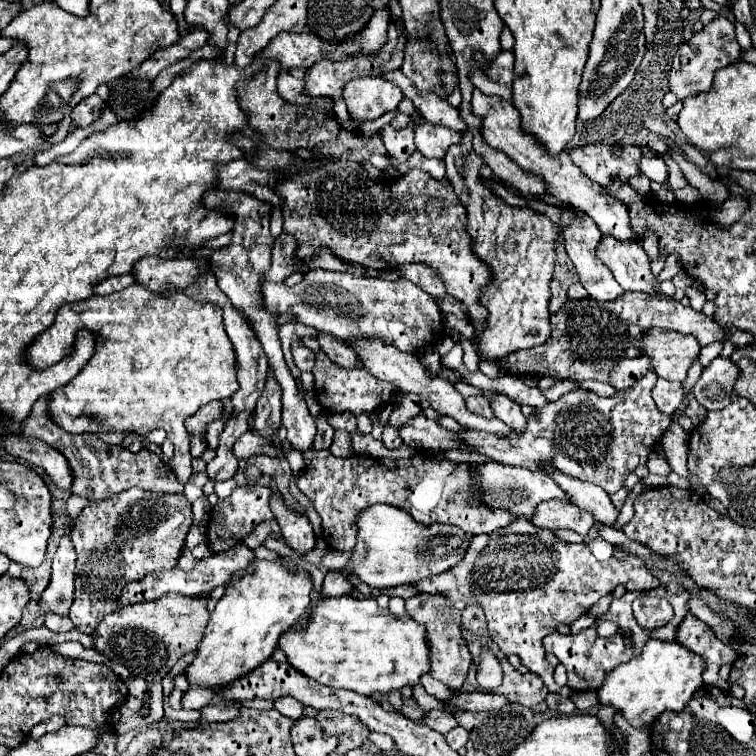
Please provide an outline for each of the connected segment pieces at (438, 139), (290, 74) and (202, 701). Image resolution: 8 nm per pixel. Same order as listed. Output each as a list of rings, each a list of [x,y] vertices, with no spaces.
[[[430,122],[416,126],[416,146],[426,158],[442,160],[454,144],[460,144],[460,132]]]
[[[290,68],[282,70],[278,74],[278,84],[276,90],[278,94],[294,104],[304,104],[304,106],[320,106],[324,108],[324,98],[310,98],[304,94],[304,68]]]
[[[190,686],[186,690],[186,694],[182,696],[182,708],[184,710],[200,710],[204,706],[208,706],[214,698],[212,690],[204,690],[200,686]]]

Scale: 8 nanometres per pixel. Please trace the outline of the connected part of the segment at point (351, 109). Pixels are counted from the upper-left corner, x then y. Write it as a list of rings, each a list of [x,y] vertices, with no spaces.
[[[364,76],[362,80],[352,80],[348,86],[344,86],[342,96],[350,118],[356,122],[376,120],[386,112],[394,112],[404,98],[396,84],[380,76]]]

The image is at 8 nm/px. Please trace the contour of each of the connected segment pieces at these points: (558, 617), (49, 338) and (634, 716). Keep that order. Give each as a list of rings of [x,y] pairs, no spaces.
[[[518,518],[492,534],[474,536],[458,566],[440,576],[424,578],[416,586],[420,592],[444,594],[450,600],[480,604],[486,612],[494,644],[508,656],[516,654],[530,672],[544,680],[550,692],[570,696],[574,690],[568,686],[560,688],[552,678],[554,668],[544,658],[542,638],[550,634],[556,624],[572,624],[618,584],[642,584],[642,588],[628,590],[648,592],[660,586],[660,580],[640,558],[626,558],[624,562],[610,558],[608,562],[598,562],[586,544],[560,540],[552,530],[538,528],[530,520]]]
[[[132,284],[126,290],[114,292],[110,296],[92,296],[84,302],[68,304],[60,308],[54,324],[30,342],[26,350],[26,362],[38,370],[44,370],[60,362],[72,352],[76,334],[80,330],[90,330],[94,336],[96,354],[88,360],[84,370],[72,378],[66,386],[58,388],[48,402],[48,414],[54,424],[58,424],[68,434],[94,434],[106,444],[122,444],[124,436],[130,434],[150,434],[156,428],[166,430],[168,438],[174,442],[174,458],[170,462],[180,484],[186,484],[192,474],[192,456],[188,452],[190,436],[182,428],[182,422],[194,414],[200,406],[212,400],[230,398],[238,390],[236,380],[236,352],[222,324],[222,310],[216,304],[200,304],[190,300],[178,290],[170,294],[156,294],[140,284]]]
[[[648,640],[638,656],[630,662],[616,666],[616,670],[608,672],[604,686],[598,690],[598,702],[610,704],[616,712],[620,712],[630,726],[646,728],[652,724],[662,712],[684,710],[686,702],[692,694],[702,686],[704,662],[700,656],[692,654],[688,648],[678,642],[660,642]]]

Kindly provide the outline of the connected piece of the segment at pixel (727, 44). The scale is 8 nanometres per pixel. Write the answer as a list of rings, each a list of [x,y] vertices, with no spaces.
[[[718,16],[712,20],[700,34],[694,34],[688,42],[680,44],[674,58],[672,58],[672,68],[670,68],[670,92],[676,94],[678,100],[696,96],[700,92],[708,92],[712,86],[712,78],[716,70],[736,62],[740,58],[740,44],[736,40],[734,24],[726,16]]]

